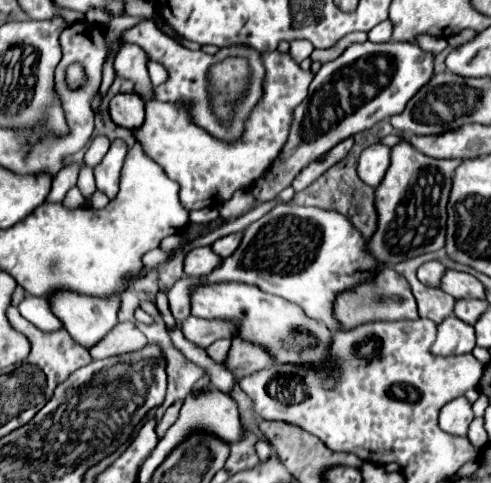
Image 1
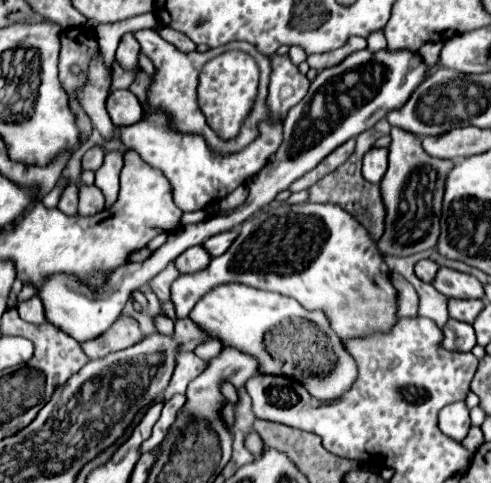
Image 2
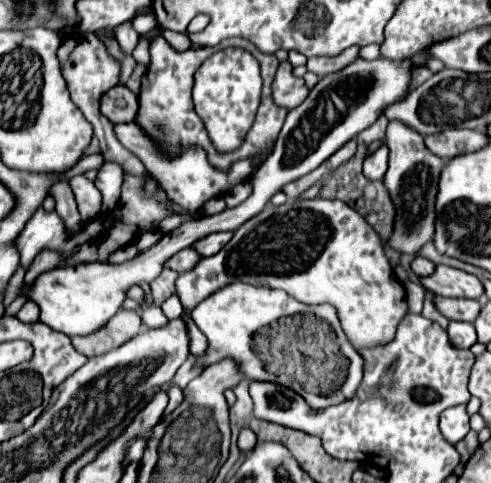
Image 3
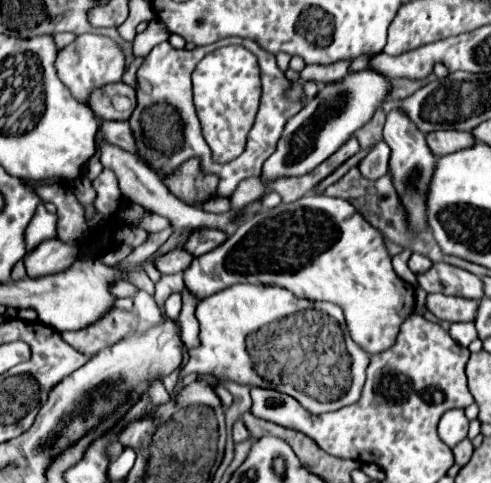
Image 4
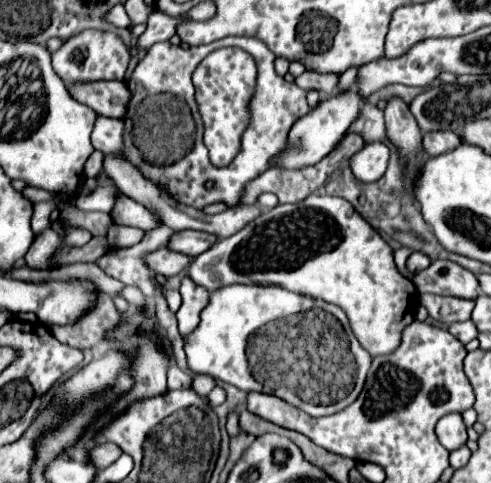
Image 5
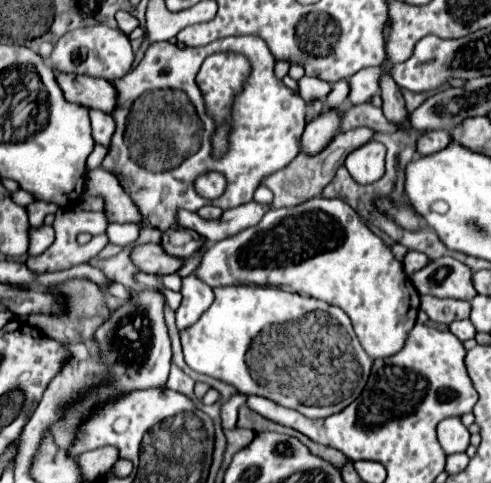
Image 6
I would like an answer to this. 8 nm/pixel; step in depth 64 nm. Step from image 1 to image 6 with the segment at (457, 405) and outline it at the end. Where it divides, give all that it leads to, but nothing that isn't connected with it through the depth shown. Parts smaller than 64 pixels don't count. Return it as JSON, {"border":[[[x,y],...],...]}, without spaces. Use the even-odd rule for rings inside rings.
{"border":[[[446,418],[438,424],[438,442],[446,456],[464,452],[470,444],[470,432],[460,418]]]}

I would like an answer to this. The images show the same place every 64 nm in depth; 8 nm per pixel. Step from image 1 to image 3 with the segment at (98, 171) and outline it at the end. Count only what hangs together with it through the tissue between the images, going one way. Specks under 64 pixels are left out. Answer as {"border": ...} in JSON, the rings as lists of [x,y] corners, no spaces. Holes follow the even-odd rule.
{"border":[[[104,162],[98,178],[94,180],[96,188],[102,192],[102,212],[110,212],[120,202],[122,188],[122,168],[114,162]]]}

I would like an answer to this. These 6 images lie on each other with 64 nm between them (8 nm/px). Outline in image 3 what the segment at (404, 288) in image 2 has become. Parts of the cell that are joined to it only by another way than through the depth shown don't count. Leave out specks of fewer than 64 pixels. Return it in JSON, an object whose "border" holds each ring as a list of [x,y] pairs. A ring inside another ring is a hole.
{"border":[[[406,282],[404,286],[406,286],[406,292],[408,292],[408,312],[420,314],[426,290],[420,284],[414,284],[414,282]]]}

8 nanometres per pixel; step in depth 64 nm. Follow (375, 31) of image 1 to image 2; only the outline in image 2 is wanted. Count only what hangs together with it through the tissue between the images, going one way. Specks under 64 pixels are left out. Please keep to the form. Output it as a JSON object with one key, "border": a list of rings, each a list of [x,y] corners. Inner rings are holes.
{"border":[[[380,30],[380,32],[374,32],[374,34],[370,34],[370,38],[368,38],[368,46],[366,46],[370,52],[378,52],[378,50],[382,50],[382,48],[386,48],[386,38],[384,38],[384,32]]]}

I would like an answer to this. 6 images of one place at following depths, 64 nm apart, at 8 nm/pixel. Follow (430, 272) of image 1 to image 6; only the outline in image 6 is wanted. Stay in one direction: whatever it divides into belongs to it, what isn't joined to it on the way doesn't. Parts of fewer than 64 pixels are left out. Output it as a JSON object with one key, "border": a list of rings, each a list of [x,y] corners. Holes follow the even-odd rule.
{"border":[[[408,250],[406,256],[402,258],[402,268],[406,272],[406,276],[412,276],[414,272],[418,272],[420,268],[424,268],[428,264],[428,258],[422,254],[422,252],[414,252],[414,250]]]}

